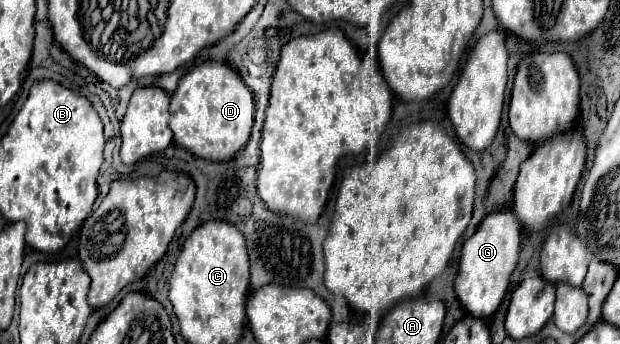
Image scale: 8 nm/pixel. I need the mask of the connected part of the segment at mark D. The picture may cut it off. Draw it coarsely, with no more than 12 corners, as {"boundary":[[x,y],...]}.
{"boundary":[[222,62],[170,100],[174,142],[210,162],[250,140],[254,98]]}

